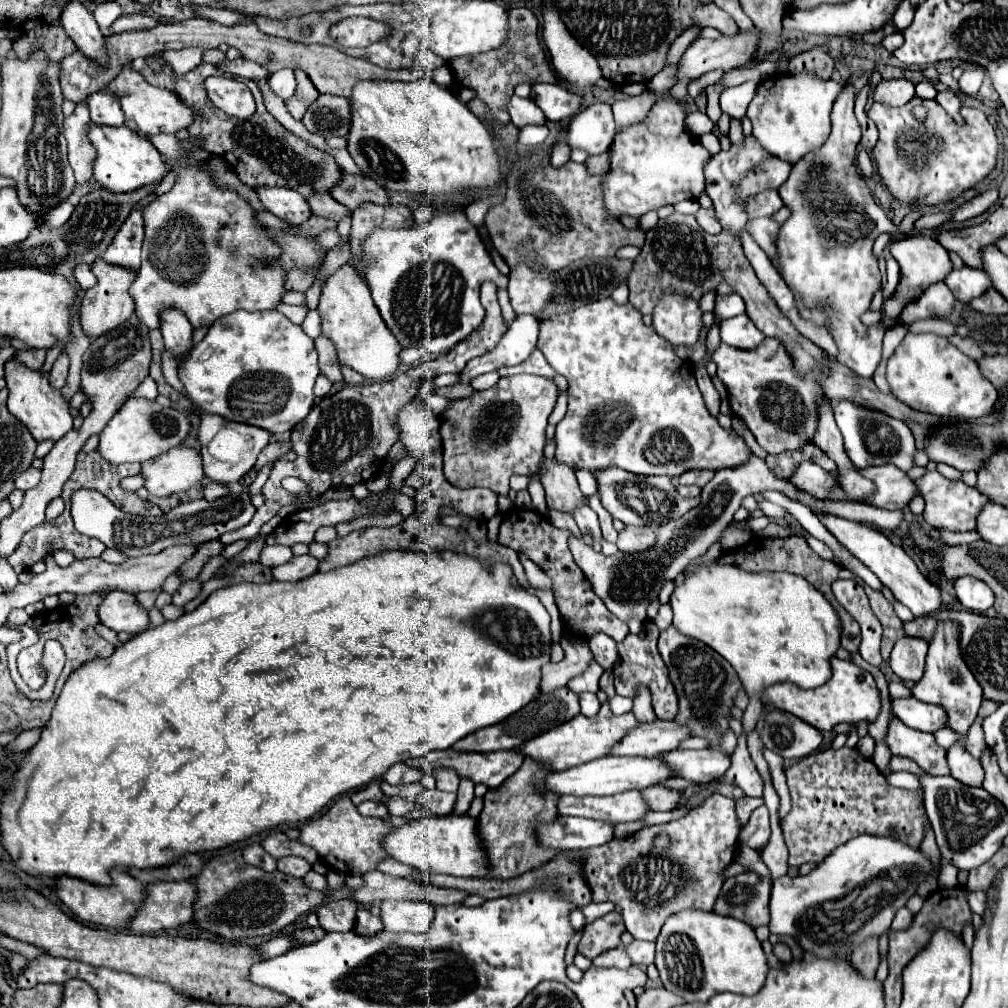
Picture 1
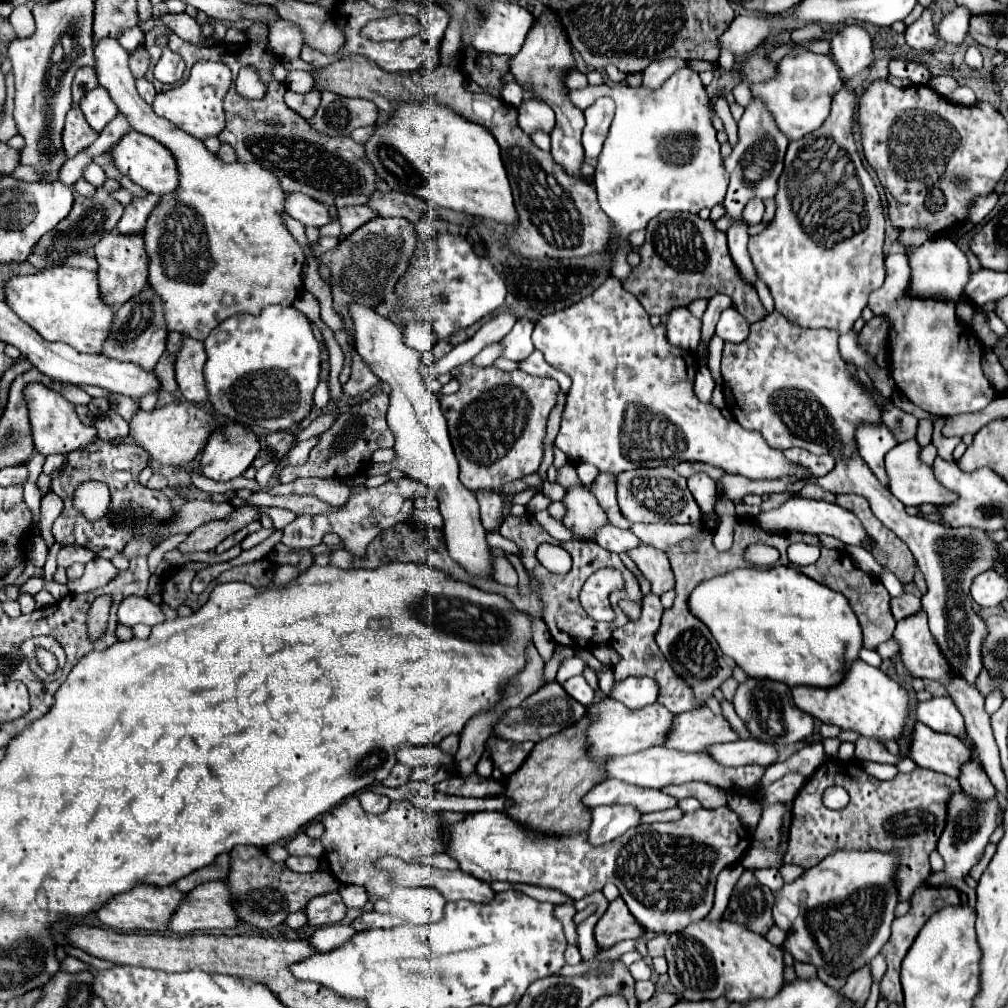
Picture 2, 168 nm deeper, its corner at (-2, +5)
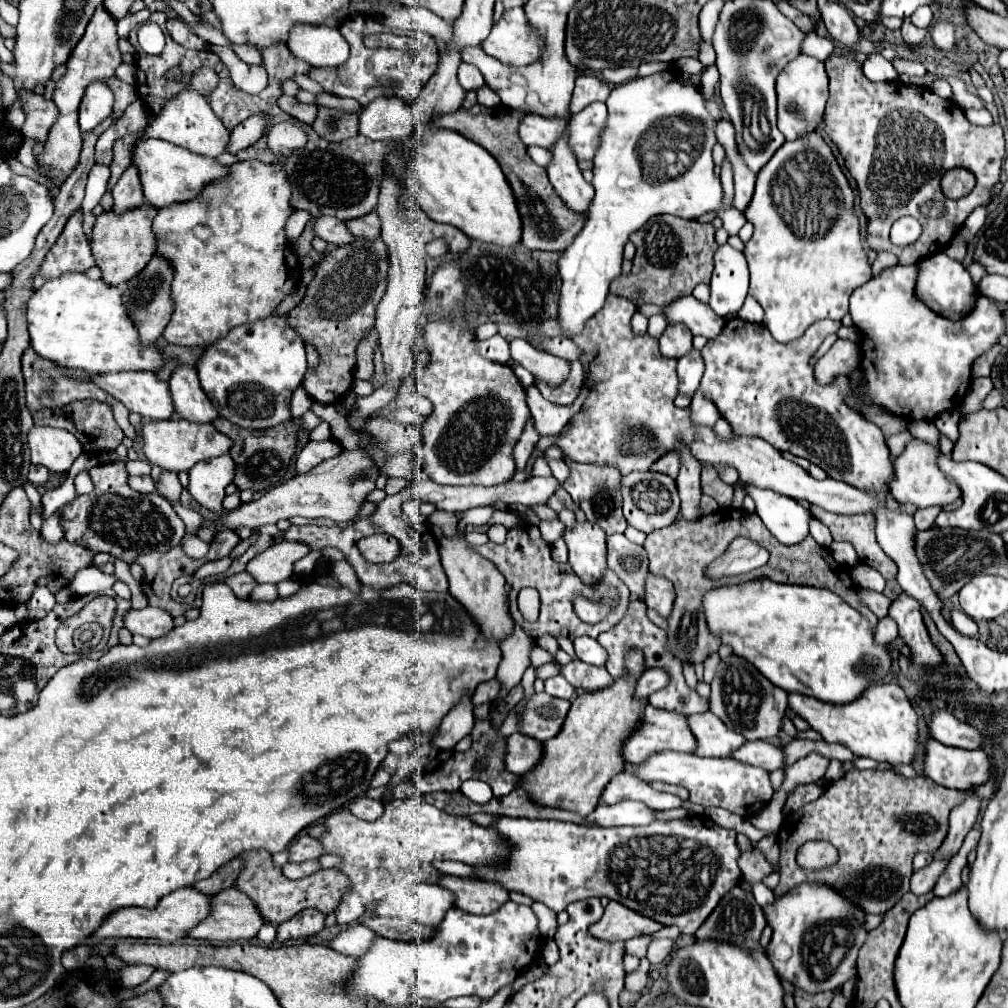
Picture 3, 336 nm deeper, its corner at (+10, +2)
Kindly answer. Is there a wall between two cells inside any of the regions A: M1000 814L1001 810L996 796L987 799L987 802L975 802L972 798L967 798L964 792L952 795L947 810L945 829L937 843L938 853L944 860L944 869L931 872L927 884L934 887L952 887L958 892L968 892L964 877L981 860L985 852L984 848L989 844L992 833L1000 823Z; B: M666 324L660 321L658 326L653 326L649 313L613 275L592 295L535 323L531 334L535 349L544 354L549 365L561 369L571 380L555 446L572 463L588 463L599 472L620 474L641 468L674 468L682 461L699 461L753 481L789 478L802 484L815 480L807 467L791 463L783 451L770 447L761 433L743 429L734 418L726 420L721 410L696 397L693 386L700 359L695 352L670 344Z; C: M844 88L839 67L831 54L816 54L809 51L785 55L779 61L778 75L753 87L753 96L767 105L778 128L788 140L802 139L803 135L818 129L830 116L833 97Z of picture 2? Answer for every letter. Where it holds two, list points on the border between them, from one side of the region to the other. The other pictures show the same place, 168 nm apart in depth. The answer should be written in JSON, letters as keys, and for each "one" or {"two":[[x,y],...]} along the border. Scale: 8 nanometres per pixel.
{"A":"one","B":"one","C":"one"}

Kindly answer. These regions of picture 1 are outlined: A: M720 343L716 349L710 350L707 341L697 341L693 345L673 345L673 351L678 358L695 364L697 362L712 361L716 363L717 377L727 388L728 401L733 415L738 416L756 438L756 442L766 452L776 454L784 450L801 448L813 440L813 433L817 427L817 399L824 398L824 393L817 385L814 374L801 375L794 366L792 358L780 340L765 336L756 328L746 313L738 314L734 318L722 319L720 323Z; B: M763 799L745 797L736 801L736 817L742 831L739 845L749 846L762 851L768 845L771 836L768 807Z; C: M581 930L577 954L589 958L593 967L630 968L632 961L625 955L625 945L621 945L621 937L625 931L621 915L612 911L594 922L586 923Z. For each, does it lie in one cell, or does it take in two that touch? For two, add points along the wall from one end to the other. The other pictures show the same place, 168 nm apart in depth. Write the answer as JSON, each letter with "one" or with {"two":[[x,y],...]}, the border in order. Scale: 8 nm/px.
{"A":{"two":[[766,336],[753,349],[742,349],[729,345],[723,340],[721,341]]},"B":{"two":[[763,805],[759,805],[749,815],[742,828]]},"C":{"two":[[621,945],[607,949],[591,960]]}}

